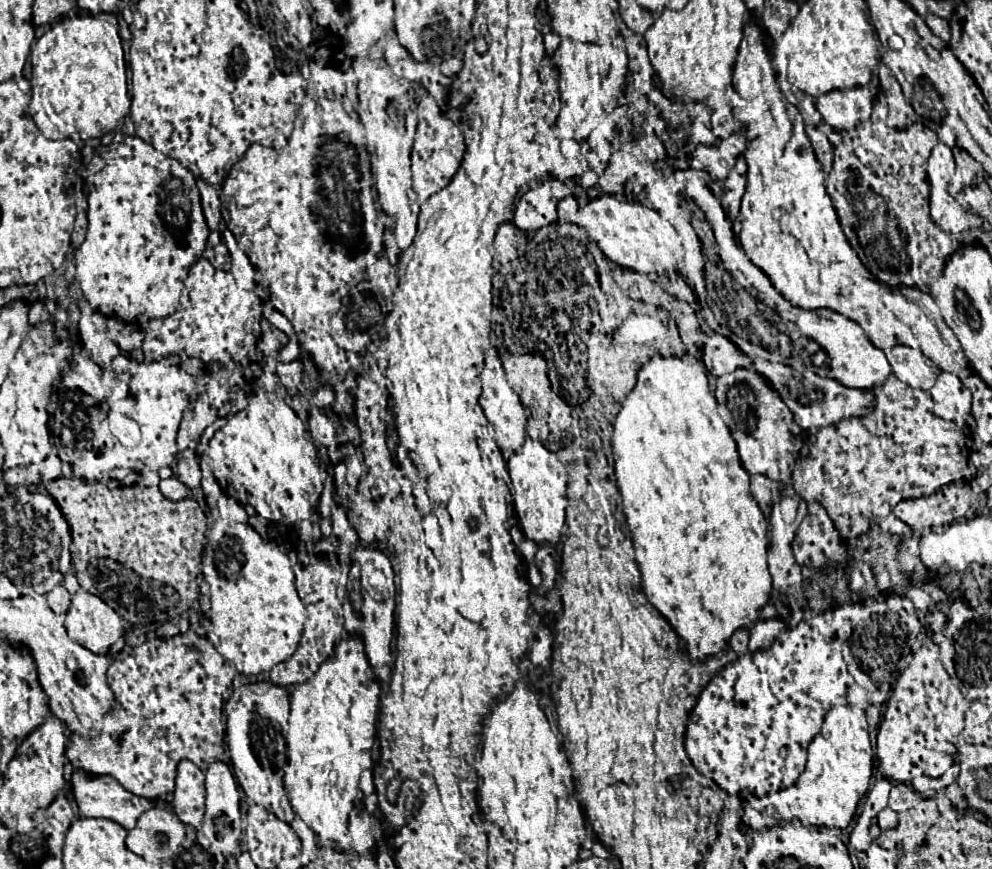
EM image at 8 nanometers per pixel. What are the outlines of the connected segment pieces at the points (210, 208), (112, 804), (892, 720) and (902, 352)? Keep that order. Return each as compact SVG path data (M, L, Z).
M199 183L199 193L201 193L201 211L203 219L207 223L207 229L217 229L223 215L221 215L221 191L217 185L209 183Z
M73 771L71 775L71 793L77 801L77 807L83 817L103 817L103 819L113 819L115 823L121 823L125 829L133 829L135 821L139 819L141 813L147 811L147 805L141 797L133 795L125 787L119 785L119 781L111 775L95 775L95 773L85 773L85 771Z
M935 645L921 647L913 655L911 667L897 677L895 689L887 699L875 749L879 767L889 779L903 783L917 775L941 775L955 759L953 739L963 729L967 709L969 701L943 667L939 649Z
M895 345L891 349L885 349L885 357L891 365L891 373L905 385L921 391L933 387L939 369L921 351L907 345Z

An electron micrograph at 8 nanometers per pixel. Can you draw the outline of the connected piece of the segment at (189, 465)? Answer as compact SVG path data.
M179 459L179 463L177 463L177 477L189 489L199 487L199 481L201 481L201 467L199 467L199 463L193 461L193 459Z

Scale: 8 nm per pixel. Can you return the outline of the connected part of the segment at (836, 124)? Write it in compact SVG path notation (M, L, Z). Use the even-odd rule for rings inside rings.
M863 85L845 91L829 91L817 97L817 111L829 127L835 131L847 131L857 123L869 119L877 101L879 91Z

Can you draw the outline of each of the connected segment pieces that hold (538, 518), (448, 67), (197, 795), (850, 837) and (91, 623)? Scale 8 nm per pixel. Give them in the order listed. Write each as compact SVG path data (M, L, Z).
M527 439L521 451L509 457L509 477L513 483L513 501L519 515L521 529L527 539L543 543L561 533L565 525L567 507L567 471L555 451L547 449L541 441Z
M461 55L449 57L449 59L445 59L445 61L441 63L441 69L443 69L445 75L455 75L455 73L461 71L461 67L463 67L463 57L461 57Z
M181 761L177 767L175 785L177 787L171 801L175 817L187 827L199 827L205 819L203 771L187 761Z
M857 825L855 829L851 829L851 831L847 833L847 841L849 841L849 845L851 845L853 849L857 849L857 851L869 849L869 845L873 843L873 839L869 837L869 825Z
M77 591L71 599L65 627L77 645L93 653L105 653L123 633L121 621L123 619L99 597L87 591Z

